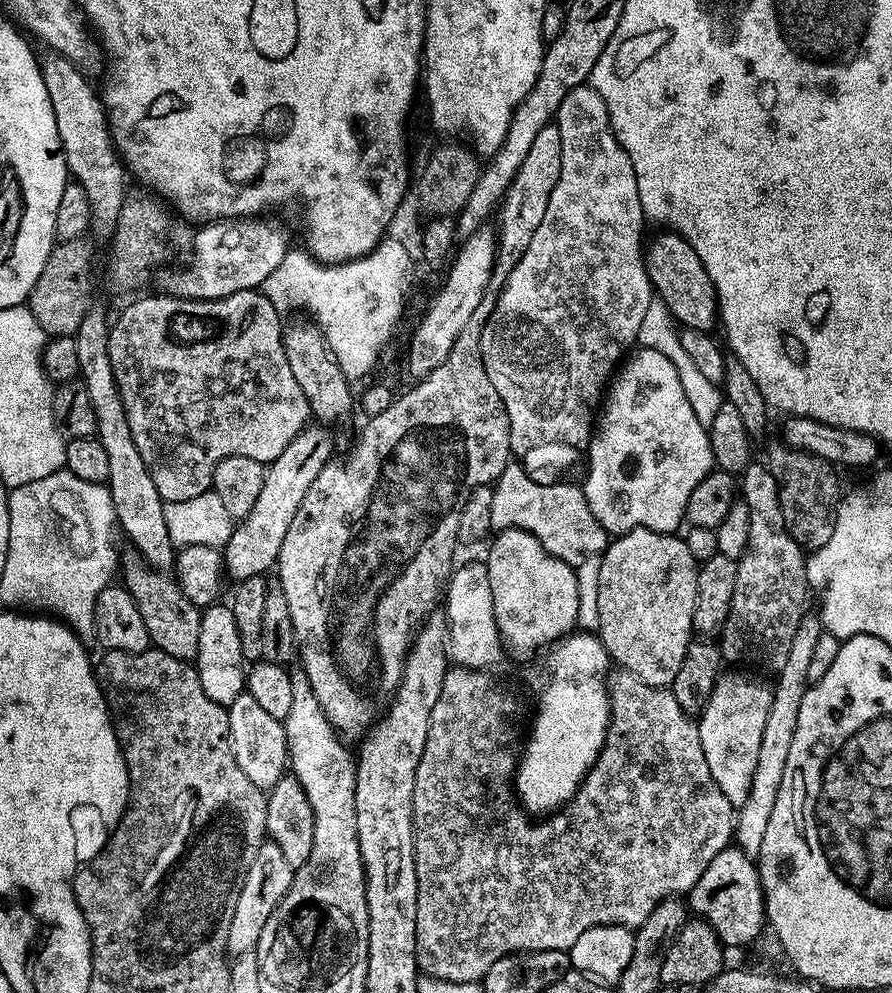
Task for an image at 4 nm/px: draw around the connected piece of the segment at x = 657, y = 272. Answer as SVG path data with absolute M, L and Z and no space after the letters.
M660 230L656 237L649 239L644 253L644 265L648 271L648 277L652 283L652 291L664 303L666 310L672 315L680 328L693 328L703 332L712 332L715 329L716 319L721 319L722 309L720 301L716 299L716 287L714 282L710 282L710 274L702 266L702 258L690 246L686 237L680 236L677 232L671 230Z

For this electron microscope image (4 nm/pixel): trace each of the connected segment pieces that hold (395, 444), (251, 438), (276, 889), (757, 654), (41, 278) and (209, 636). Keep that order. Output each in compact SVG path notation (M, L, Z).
M556 123L547 124L538 133L538 138L530 145L526 158L522 158L522 166L518 166L518 174L514 182L504 192L504 198L500 201L498 218L500 216L500 228L498 227L498 247L496 250L496 264L492 267L492 277L488 283L488 292L480 303L480 311L470 314L470 322L466 322L466 330L458 334L458 342L454 342L454 350L450 350L450 358L438 366L424 380L417 380L411 386L405 396L397 395L392 404L386 410L382 410L376 416L368 416L368 425L360 432L356 445L348 452L345 460L333 458L329 460L325 468L320 471L318 478L306 490L306 498L302 498L302 506L294 514L294 522L290 522L290 530L286 530L286 539L282 541L282 550L278 554L274 565L275 575L278 577L282 590L285 591L287 605L290 610L290 618L293 620L293 634L296 636L298 645L298 660L302 665L304 677L308 679L308 685L312 687L314 698L322 706L326 718L332 723L341 737L356 736L360 738L367 733L368 729L375 725L376 721L383 717L385 705L391 701L400 679L404 673L404 658L412 646L412 637L416 635L421 624L433 615L436 599L441 599L445 591L448 577L454 571L452 555L458 549L458 514L462 514L462 506L466 506L466 498L470 498L472 491L480 484L491 485L506 470L506 466L513 459L514 453L510 446L510 418L506 414L506 406L494 390L494 382L484 369L482 362L482 350L480 349L480 335L484 329L484 323L492 313L492 306L496 302L496 295L502 290L510 270L518 266L518 258L526 254L526 246L530 246L530 238L534 238L534 230L542 222L542 214L546 214L546 202L550 202L550 194L560 177L562 170L562 137L558 134Z
M251 288L213 300L187 300L167 294L155 295L134 301L117 318L116 324L114 320L108 334L110 366L122 394L122 406L126 406L126 418L130 422L130 434L134 434L134 446L138 446L138 454L142 454L142 462L146 462L146 470L150 470L150 478L154 478L154 487L158 489L158 494L165 504L190 502L190 498L198 498L211 489L214 466L218 466L222 458L241 456L254 458L254 462L265 466L273 464L278 454L282 454L282 450L286 450L286 446L290 446L292 439L309 423L310 409L306 394L302 394L302 386L298 386L290 371L290 362L286 362L281 313L272 305L270 298L264 296L263 291Z
M265 842L260 845L259 850L254 854L254 862L250 862L250 870L246 870L242 890L234 906L234 918L230 918L228 951L233 957L255 949L262 929L266 927L266 922L270 922L270 914L274 914L274 910L290 890L293 875L294 869L290 866L290 862L286 862L282 850L278 850L276 844Z
M750 463L739 477L738 492L750 509L750 542L746 542L746 550L736 561L734 596L718 647L721 659L725 663L742 662L748 666L756 666L766 672L772 672L771 674L778 674L782 667L786 666L794 631L806 614L804 606L806 596L808 592L810 593L806 552L786 530L786 522L782 518L782 510L778 502L778 482L774 482L774 474L770 474L768 467L763 463Z
M83 239L61 240L53 243L50 258L46 266L42 266L42 274L38 274L38 282L34 282L34 290L28 296L26 306L34 314L38 326L42 326L45 337L75 336L78 326L82 326L82 318L88 313L88 309L93 307L92 252L84 243Z
M217 602L201 611L198 654L194 667L202 682L202 690L206 690L206 698L214 698L214 702L227 706L245 691L246 657L242 650L240 631L234 622L232 609L227 603Z

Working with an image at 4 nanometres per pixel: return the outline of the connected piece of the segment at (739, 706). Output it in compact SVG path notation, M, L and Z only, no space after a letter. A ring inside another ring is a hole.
M724 676L716 681L714 690L708 699L708 705L698 717L700 741L706 754L706 766L710 766L710 774L714 782L726 794L726 798L734 806L742 805L750 794L750 784L754 778L754 768L758 766L758 750L762 746L762 730L766 730L766 714L770 714L772 705L772 688L760 680L751 680L748 676Z

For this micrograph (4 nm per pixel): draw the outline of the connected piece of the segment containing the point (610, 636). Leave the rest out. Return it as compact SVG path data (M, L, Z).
M635 528L617 535L601 555L598 577L598 635L604 648L621 669L644 684L668 688L682 666L682 658L694 639L692 619L696 597L698 562L687 549L684 538L671 532Z

